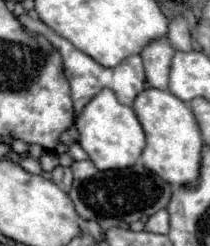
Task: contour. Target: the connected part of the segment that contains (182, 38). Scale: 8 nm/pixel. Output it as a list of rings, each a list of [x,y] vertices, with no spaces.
[[[177,16],[169,22],[169,42],[171,46],[175,46],[175,50],[193,50],[191,48],[191,34],[187,28],[187,22],[183,16]]]

